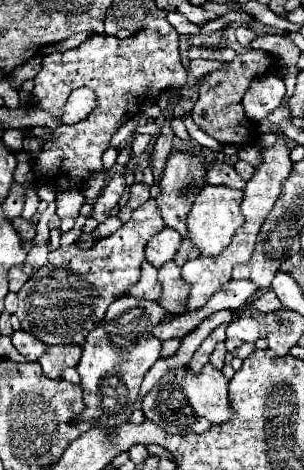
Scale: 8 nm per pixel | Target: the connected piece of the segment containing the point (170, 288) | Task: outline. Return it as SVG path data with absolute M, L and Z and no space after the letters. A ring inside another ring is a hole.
M168 261L158 269L158 283L162 285L158 305L168 313L182 315L188 297L188 283L184 283L184 279L180 277L180 267L174 261Z

